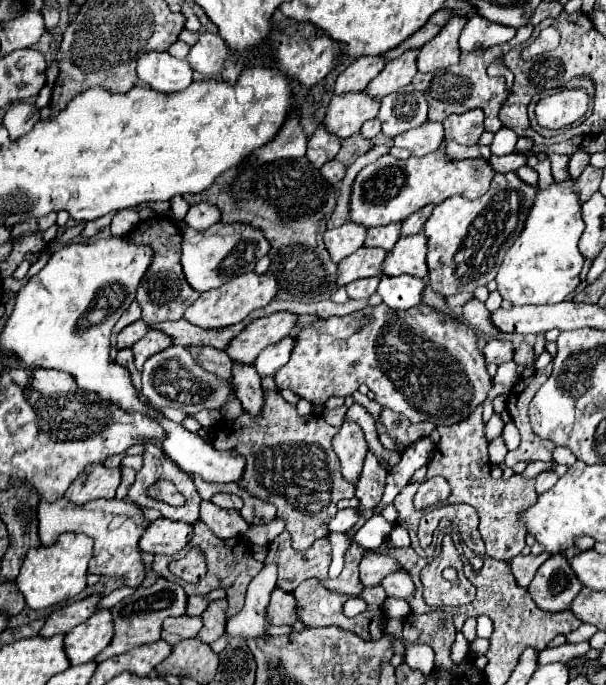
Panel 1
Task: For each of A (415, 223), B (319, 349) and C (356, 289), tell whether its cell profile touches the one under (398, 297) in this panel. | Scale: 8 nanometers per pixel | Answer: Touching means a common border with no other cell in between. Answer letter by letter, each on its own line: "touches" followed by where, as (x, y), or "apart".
A: apart
B: touches (400, 310)
C: touches (378, 283)

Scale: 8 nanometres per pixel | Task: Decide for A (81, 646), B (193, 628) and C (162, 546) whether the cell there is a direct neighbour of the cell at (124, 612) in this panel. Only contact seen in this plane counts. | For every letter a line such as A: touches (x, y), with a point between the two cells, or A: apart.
A: touches (112, 637)
B: touches (166, 619)
C: apart

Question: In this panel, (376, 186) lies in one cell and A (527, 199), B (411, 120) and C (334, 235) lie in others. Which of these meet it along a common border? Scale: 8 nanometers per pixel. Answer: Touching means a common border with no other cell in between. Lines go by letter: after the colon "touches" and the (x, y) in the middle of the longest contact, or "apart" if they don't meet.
A: touches (464, 196)
B: apart
C: touches (359, 222)

